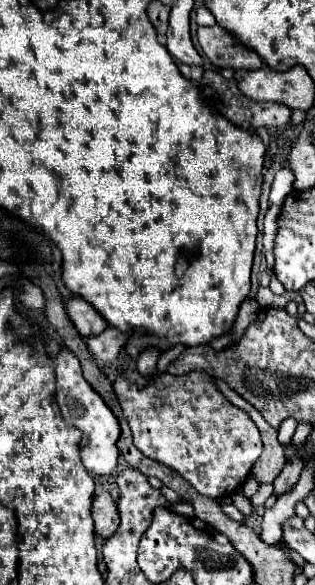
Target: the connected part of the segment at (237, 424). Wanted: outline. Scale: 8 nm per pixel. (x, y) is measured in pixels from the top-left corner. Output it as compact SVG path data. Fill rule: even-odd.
M155 371L149 385L141 387L119 373L113 389L133 431L133 443L143 455L161 459L207 497L229 497L243 487L263 451L261 435L249 415L225 399L211 375L191 371L173 377Z

